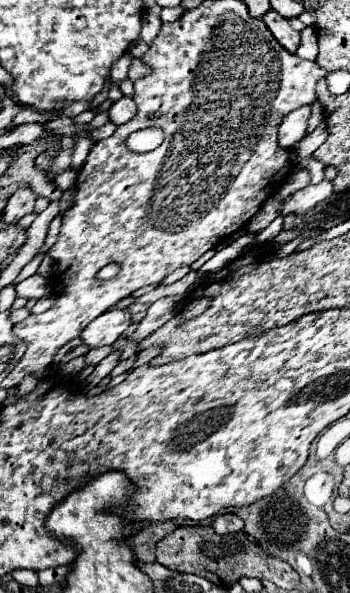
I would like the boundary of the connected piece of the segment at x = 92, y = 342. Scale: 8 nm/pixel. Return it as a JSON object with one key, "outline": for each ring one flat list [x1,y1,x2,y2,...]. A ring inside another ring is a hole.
{"outline":[[111,308,87,324,87,328,81,332,81,340,89,348,109,346,129,328,129,324,131,324,131,314,127,310]]}

